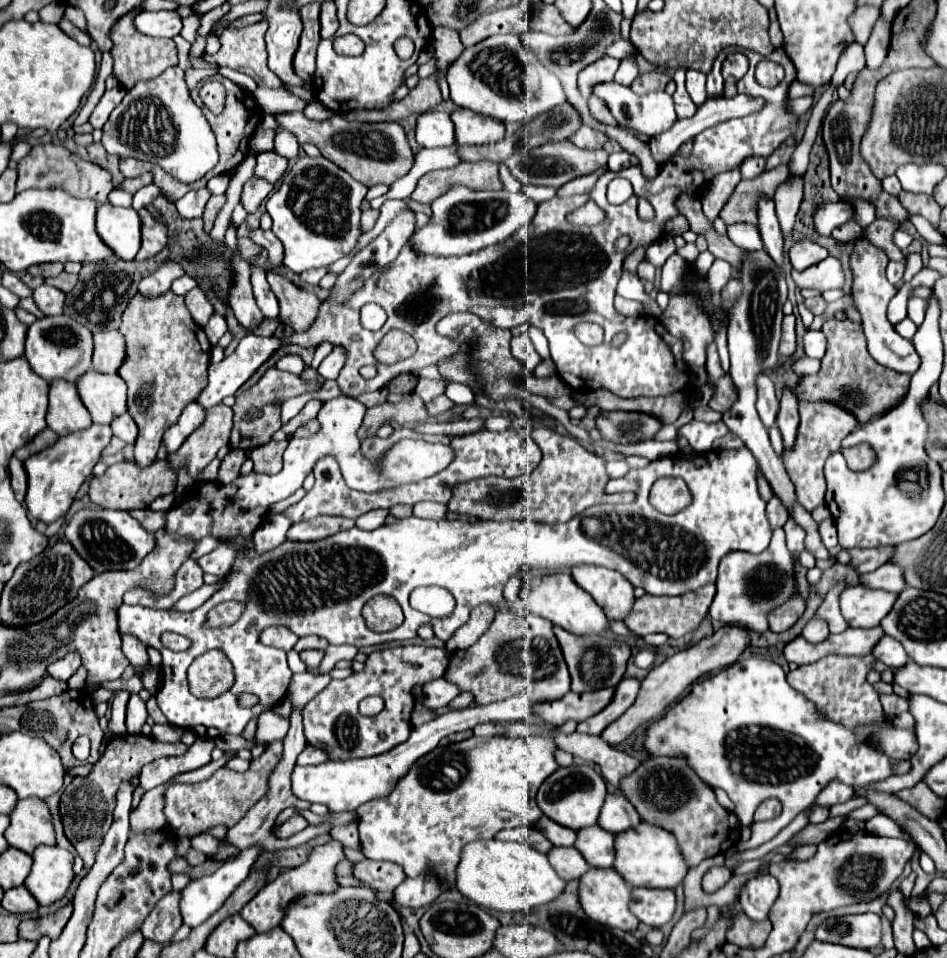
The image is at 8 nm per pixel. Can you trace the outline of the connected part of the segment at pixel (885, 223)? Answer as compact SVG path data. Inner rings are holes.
M876 219L866 231L864 237L868 237L874 245L880 245L884 251L888 251L888 257L894 261L902 261L906 265L906 255L892 243L892 233L898 229L894 221L888 219Z

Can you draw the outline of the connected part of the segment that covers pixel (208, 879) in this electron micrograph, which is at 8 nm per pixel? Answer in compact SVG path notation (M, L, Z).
M252 845L244 851L240 851L238 857L230 859L228 863L220 865L212 875L204 875L200 879L192 879L182 891L180 891L180 915L182 915L182 923L190 925L190 927L198 927L200 923L204 923L204 919L208 919L216 909L222 907L224 899L228 899L228 895L248 877L252 865L256 863L256 859L262 855L262 847L260 845Z

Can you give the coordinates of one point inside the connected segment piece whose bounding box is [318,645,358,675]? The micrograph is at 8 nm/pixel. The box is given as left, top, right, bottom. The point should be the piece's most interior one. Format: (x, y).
(334, 653)

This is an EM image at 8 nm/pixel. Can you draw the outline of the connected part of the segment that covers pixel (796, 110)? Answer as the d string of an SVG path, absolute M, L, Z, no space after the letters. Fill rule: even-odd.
M798 97L798 99L788 99L788 105L790 105L790 109L792 109L792 113L796 115L796 117L800 117L800 115L804 115L810 107L812 107L812 103L814 103L814 99L812 97Z

